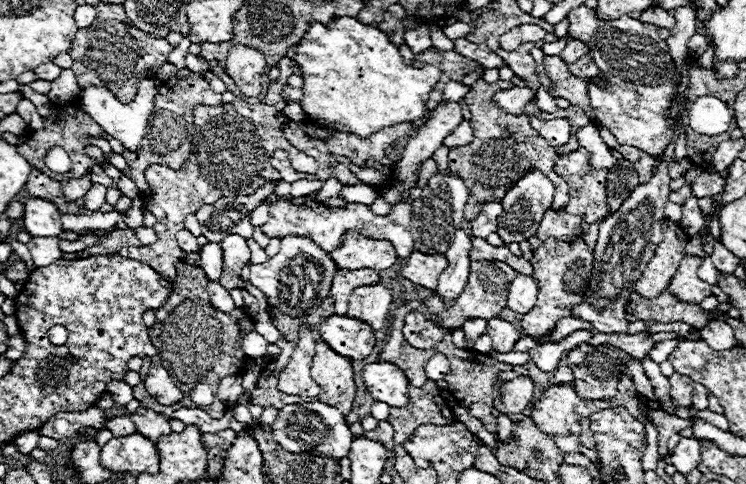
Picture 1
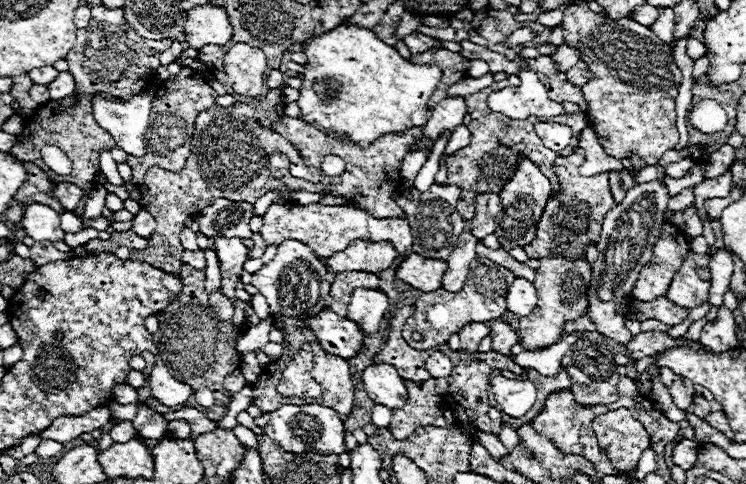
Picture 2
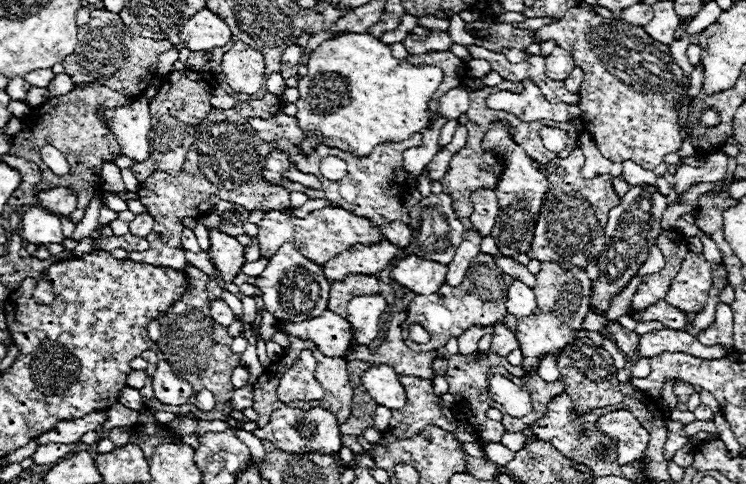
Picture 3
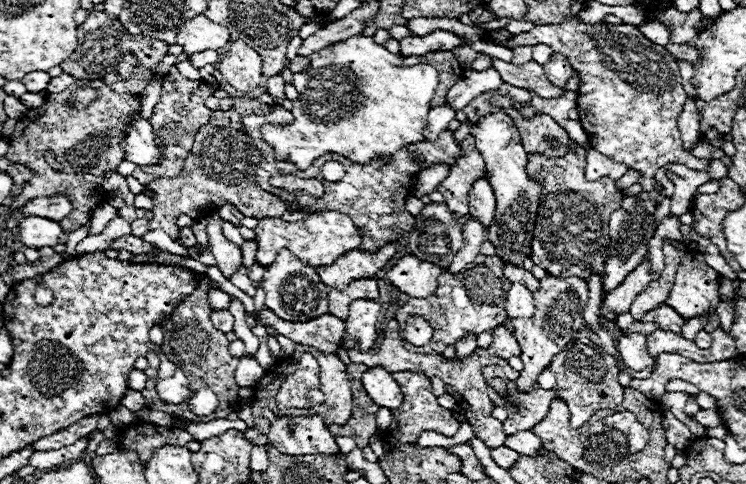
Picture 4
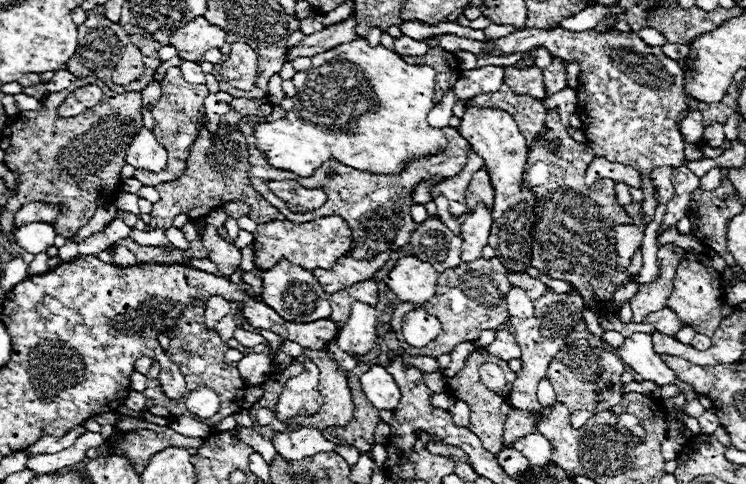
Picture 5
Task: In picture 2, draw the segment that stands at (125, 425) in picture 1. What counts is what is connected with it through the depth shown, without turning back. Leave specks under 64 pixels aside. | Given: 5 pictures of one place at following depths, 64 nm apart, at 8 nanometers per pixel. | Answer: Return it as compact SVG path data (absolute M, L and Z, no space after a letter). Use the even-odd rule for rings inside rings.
M122 422L122 424L114 424L110 428L110 438L114 442L126 442L126 440L132 440L136 436L136 430L132 426L132 422Z

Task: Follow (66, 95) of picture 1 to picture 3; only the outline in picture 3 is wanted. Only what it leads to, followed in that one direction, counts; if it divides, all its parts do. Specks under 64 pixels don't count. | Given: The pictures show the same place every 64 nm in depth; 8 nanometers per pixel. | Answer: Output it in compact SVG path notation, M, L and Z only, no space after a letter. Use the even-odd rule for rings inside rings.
M58 74L54 76L54 80L48 84L48 92L50 96L60 96L60 94L66 94L74 88L74 82L68 74Z

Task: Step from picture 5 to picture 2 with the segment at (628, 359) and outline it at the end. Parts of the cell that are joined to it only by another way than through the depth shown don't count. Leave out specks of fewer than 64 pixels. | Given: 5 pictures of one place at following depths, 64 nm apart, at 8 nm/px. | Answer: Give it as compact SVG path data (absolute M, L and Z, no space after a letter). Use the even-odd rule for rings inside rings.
M662 180L636 184L630 188L630 192L626 192L626 198L606 214L602 222L602 236L598 244L600 256L592 268L592 284L588 292L590 306L586 314L598 324L598 332L612 338L616 344L628 344L632 340L632 334L624 326L622 316L616 316L616 304L632 292L640 270L652 260L652 250L660 238L668 200L670 196Z

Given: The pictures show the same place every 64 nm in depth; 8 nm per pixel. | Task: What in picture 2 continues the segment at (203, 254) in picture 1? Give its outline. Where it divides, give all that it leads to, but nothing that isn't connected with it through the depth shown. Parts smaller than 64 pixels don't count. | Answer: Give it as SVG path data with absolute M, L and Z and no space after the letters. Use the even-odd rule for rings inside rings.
M208 248L208 250L204 250L204 254L206 254L206 264L208 264L208 268L206 268L206 292L210 294L210 292L220 290L220 278L222 276L220 276L216 252L212 248Z

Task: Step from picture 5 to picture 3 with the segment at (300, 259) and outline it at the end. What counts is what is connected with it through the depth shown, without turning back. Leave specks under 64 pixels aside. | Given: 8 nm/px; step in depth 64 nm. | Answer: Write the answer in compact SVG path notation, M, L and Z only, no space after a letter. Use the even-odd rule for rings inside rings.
M320 208L320 210L310 212L306 218L290 218L290 216L286 216L286 212L266 212L258 224L256 238L260 244L262 258L270 260L282 244L290 242L308 260L314 260L316 264L326 264L336 254L352 248L354 244L370 244L370 242L378 242L378 240L390 240L398 248L404 248L410 244L412 236L410 236L410 226L406 226L402 222L392 222L392 224L378 228L378 226L372 226L368 220L358 218L342 208Z

